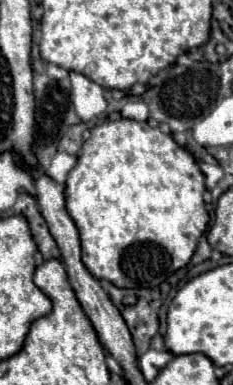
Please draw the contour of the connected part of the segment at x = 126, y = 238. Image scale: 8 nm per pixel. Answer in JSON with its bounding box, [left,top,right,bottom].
[65,118,209,288]

